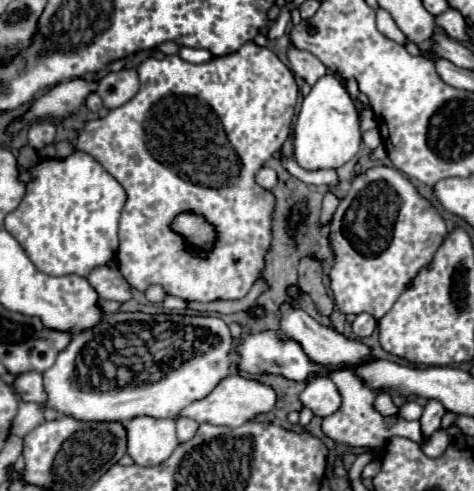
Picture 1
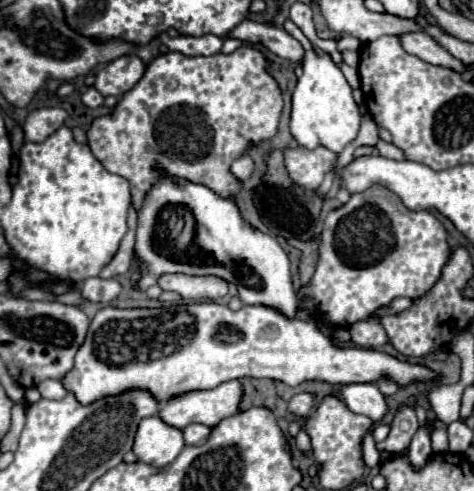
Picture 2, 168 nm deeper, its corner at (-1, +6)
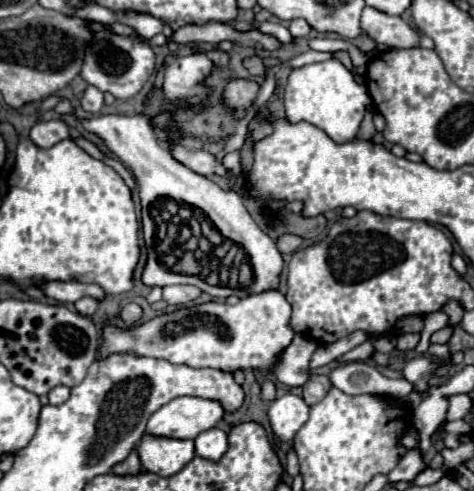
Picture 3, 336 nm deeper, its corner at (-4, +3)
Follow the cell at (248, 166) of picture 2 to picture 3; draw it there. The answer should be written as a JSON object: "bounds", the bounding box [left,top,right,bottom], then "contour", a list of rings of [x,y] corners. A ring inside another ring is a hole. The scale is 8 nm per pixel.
{"bounds":[169,146,227,176],"contour":[[[169,146],[171,154],[175,160],[179,160],[181,164],[189,166],[193,172],[201,174],[201,176],[227,176],[225,166],[211,154],[205,150],[185,150],[183,146]]]}

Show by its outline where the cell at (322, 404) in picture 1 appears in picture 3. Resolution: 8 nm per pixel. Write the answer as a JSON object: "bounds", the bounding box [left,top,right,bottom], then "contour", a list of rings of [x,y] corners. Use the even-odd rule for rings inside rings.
{"bounds":[267,394,309,440],"contour":[[[283,394],[271,402],[267,416],[279,440],[293,440],[297,430],[309,418],[309,404],[301,396]]]}

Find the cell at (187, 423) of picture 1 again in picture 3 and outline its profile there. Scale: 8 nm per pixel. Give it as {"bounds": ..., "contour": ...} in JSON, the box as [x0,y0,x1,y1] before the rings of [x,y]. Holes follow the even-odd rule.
{"bounds":[195,428,227,460],"contour":[[[219,428],[201,432],[195,438],[195,454],[207,460],[219,460],[227,450],[227,434]]]}

